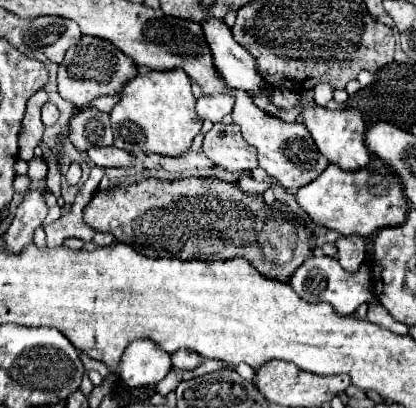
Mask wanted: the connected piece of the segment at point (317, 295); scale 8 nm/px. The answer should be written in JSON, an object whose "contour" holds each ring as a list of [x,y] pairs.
{"contour":[[[326,255],[312,257],[306,263],[302,263],[302,267],[298,267],[298,271],[294,271],[294,275],[290,277],[290,285],[298,295],[302,295],[302,299],[320,299],[324,303],[330,303],[338,315],[354,315],[354,311],[362,303],[372,301],[374,297],[372,273],[366,263],[362,263],[356,273],[348,273],[346,269],[342,269],[338,259]]]}

